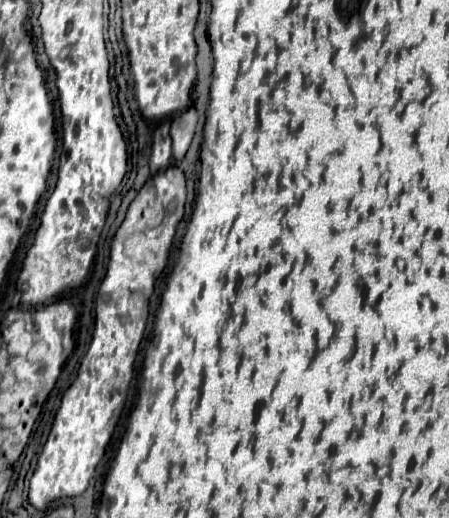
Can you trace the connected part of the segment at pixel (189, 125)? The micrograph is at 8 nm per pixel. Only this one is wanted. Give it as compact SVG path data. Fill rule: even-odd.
M193 106L171 120L171 142L173 142L171 146L175 162L181 162L183 156L187 154L195 134L195 126L197 126L197 112Z

